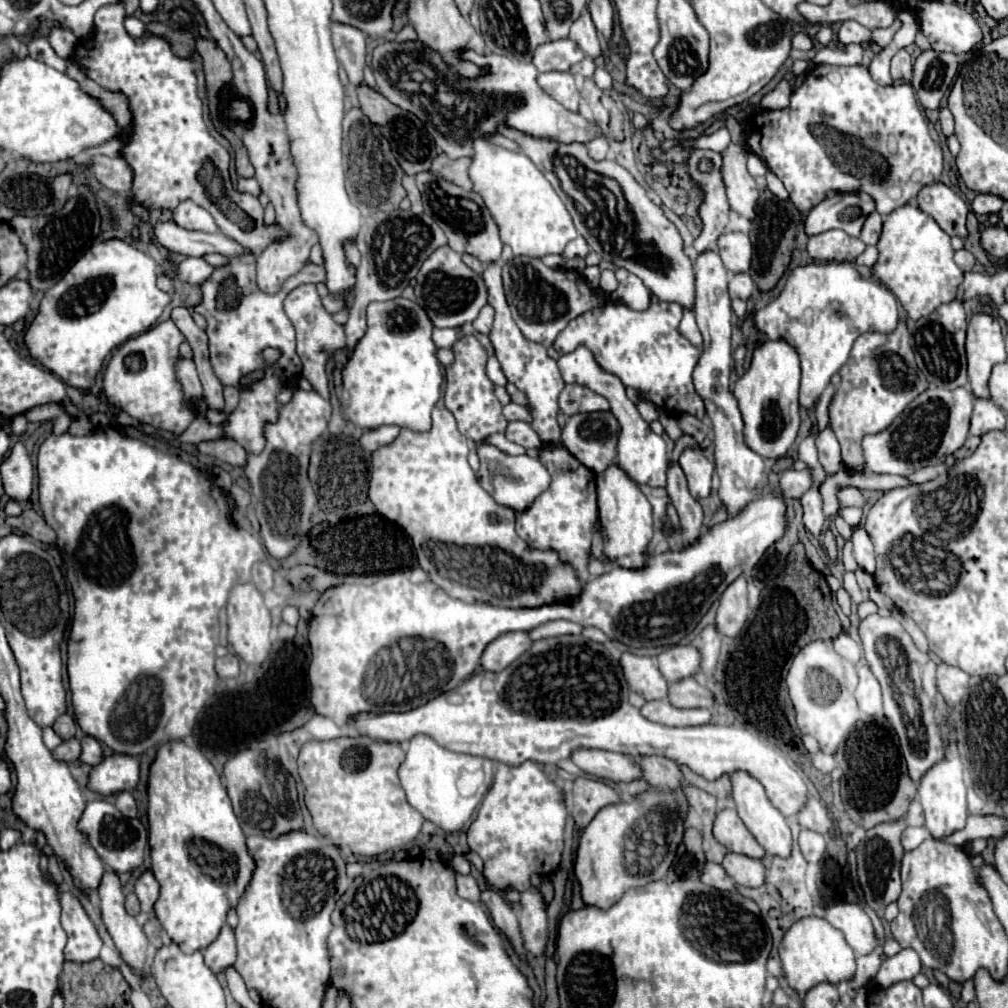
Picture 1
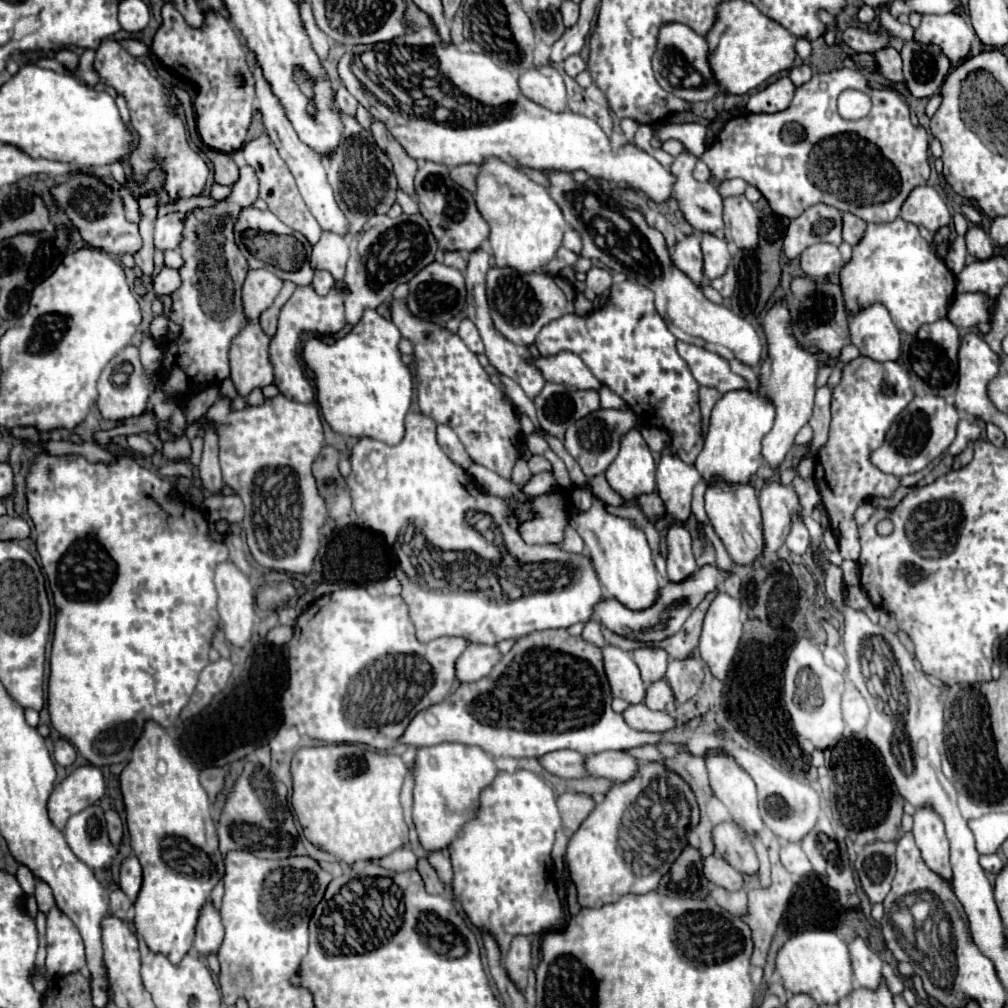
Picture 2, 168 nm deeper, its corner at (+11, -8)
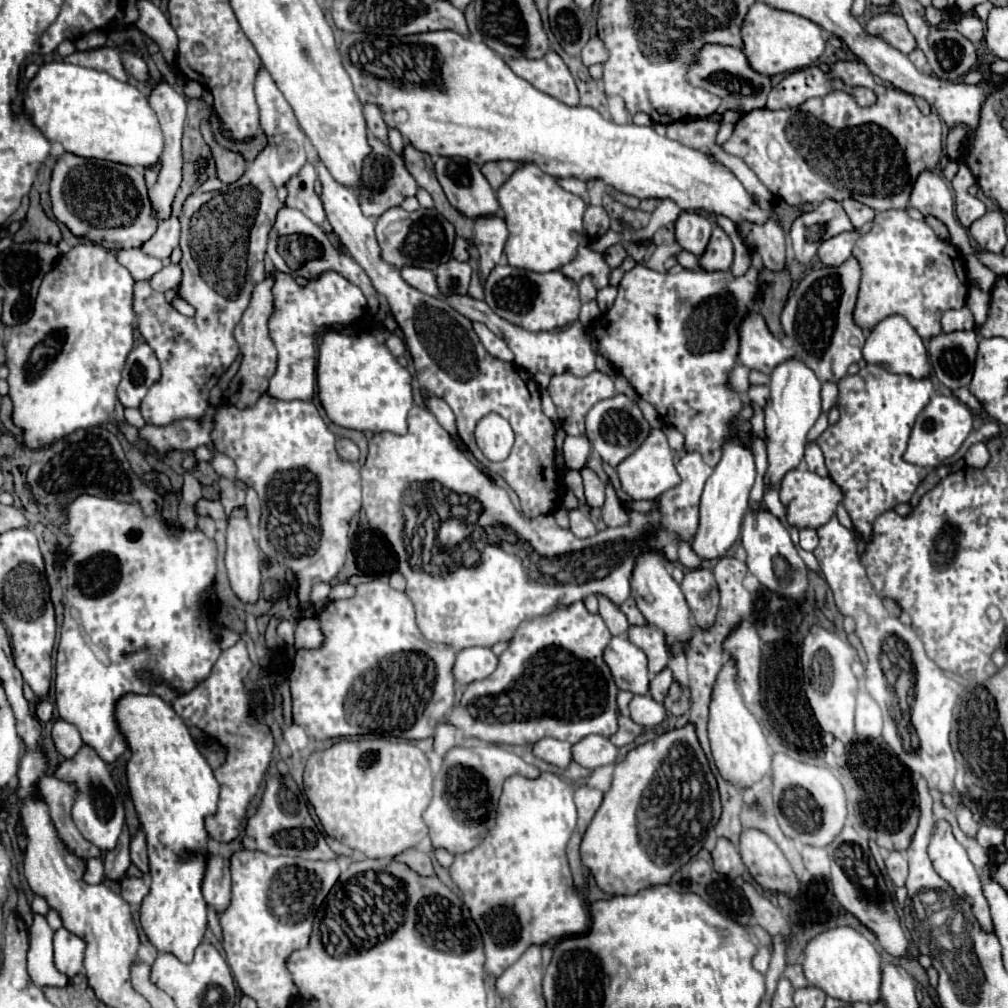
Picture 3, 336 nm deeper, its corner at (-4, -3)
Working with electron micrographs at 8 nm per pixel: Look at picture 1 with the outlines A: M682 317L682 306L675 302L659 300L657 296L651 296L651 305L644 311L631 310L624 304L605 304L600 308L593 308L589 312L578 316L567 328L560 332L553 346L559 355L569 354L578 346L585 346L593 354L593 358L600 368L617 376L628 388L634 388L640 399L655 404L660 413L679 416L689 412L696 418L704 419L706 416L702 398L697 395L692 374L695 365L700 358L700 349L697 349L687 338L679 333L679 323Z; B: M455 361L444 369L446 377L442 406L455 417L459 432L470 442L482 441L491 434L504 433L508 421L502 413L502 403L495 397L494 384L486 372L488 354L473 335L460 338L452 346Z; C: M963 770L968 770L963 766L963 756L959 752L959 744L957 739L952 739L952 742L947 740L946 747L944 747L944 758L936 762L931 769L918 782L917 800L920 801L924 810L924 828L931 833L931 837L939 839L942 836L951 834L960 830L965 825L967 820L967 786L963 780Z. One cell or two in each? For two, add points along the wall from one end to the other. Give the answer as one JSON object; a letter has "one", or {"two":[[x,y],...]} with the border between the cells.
{"A":"one","B":"one","C":"one"}

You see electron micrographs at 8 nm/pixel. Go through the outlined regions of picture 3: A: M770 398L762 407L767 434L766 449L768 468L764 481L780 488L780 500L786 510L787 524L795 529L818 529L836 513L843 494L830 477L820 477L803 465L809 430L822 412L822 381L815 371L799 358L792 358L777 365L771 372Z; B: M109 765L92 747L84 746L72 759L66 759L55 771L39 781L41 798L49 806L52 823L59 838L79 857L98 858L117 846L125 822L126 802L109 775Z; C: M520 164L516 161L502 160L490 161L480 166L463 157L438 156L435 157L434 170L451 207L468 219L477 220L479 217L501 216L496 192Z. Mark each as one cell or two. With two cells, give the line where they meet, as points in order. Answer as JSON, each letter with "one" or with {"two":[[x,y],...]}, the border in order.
{"A":{"two":[[802,465],[791,468],[782,477],[779,485]]},"B":{"two":[[52,773],[75,784],[77,793],[71,808],[72,821],[78,831],[103,852]]},"C":{"two":[[480,166],[479,170],[495,192]]}}

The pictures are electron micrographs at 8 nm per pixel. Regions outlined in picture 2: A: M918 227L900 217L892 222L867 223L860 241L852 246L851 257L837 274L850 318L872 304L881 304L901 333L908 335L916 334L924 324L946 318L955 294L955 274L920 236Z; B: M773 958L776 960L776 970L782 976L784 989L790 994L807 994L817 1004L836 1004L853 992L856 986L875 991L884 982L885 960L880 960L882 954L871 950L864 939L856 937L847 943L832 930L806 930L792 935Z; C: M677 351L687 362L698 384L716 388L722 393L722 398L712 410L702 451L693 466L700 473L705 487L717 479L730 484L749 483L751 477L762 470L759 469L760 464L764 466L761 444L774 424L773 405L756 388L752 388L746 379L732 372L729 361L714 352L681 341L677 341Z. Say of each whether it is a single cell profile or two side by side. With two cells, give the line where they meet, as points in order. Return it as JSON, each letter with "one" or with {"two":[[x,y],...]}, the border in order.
{"A":"one","B":{"two":[[847,943],[852,978],[856,985]]},"C":{"two":[[752,388],[727,391],[722,395]]}}

